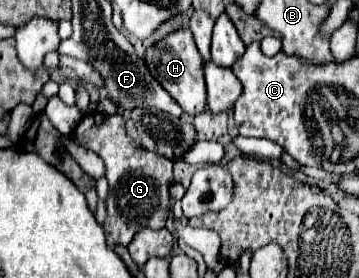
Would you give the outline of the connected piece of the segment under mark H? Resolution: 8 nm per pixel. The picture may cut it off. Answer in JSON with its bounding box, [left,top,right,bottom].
[144,27,206,115]

